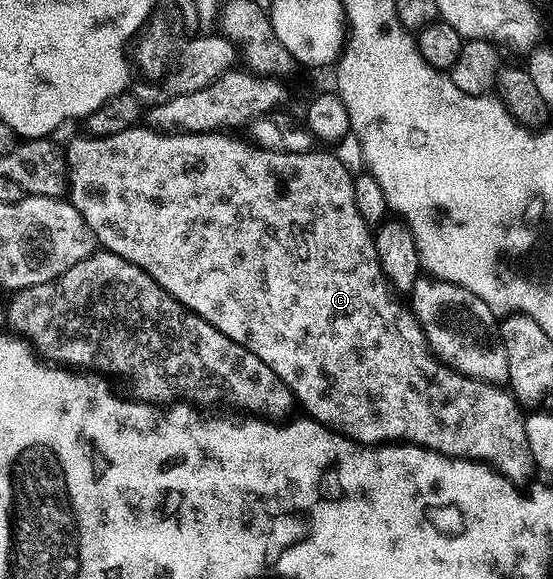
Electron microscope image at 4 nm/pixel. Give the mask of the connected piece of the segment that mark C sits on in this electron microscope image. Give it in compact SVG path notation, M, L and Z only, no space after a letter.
M136 126L129 130L121 130L121 134L109 134L108 136L92 136L84 134L76 140L71 140L65 144L65 196L70 200L72 206L77 210L77 214L81 214L85 218L85 222L89 226L89 230L94 234L96 241L106 251L117 254L121 258L125 258L125 262L129 262L133 266L137 266L141 270L145 270L149 274L149 278L153 278L153 282L157 286L163 288L167 295L173 297L178 304L183 305L188 312L195 312L205 322L209 322L221 334L225 334L225 338L229 338L233 342L237 342L247 352L252 352L254 356L259 358L265 366L269 366L269 370L273 372L291 392L294 403L304 408L306 415L313 420L319 420L322 424L334 428L338 432L356 440L359 444L374 446L377 444L389 444L392 442L402 442L404 444L416 444L422 448L428 448L434 452L440 452L446 456L456 456L462 460L477 460L480 464L490 464L492 468L498 470L502 476L507 476L510 480L523 482L530 472L533 472L531 463L531 455L527 449L525 442L525 428L523 421L525 419L524 409L518 400L511 395L506 387L497 384L486 384L483 380L478 380L472 376L461 374L457 370L453 370L449 365L440 362L435 353L432 352L425 334L421 330L419 320L415 317L415 313L411 311L406 303L403 304L398 295L393 291L390 284L387 283L385 274L381 270L381 262L377 258L377 250L375 249L375 238L372 229L365 222L365 218L361 218L361 210L357 210L357 202L353 202L353 172L350 172L337 157L331 152L319 152L320 150L312 150L302 152L301 154L289 154L288 152L274 152L273 150L265 150L260 148L254 142L246 144L243 140L238 140L238 135L222 132L160 132L150 126Z

